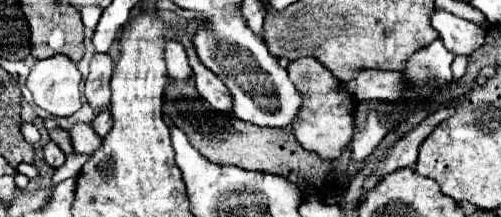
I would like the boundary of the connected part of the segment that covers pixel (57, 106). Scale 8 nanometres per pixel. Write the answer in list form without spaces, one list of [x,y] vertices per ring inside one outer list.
[[[63,54],[39,60],[27,76],[35,104],[53,116],[71,116],[81,108],[79,82],[81,72]]]

